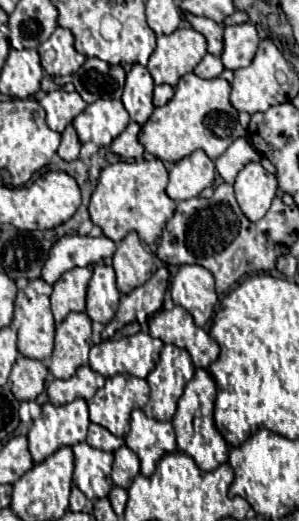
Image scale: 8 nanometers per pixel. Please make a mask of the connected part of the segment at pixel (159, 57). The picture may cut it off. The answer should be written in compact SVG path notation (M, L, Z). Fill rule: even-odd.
M183 26L157 38L157 48L149 58L147 70L151 72L155 84L175 86L183 74L193 72L205 54L205 38L191 26Z

